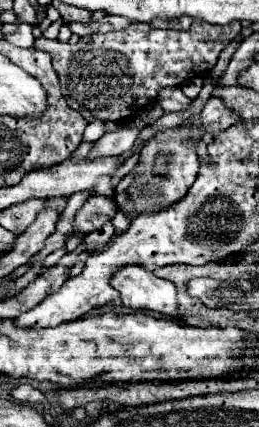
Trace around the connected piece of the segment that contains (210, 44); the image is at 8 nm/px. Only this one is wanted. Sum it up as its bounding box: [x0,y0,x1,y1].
[34,20,240,122]

